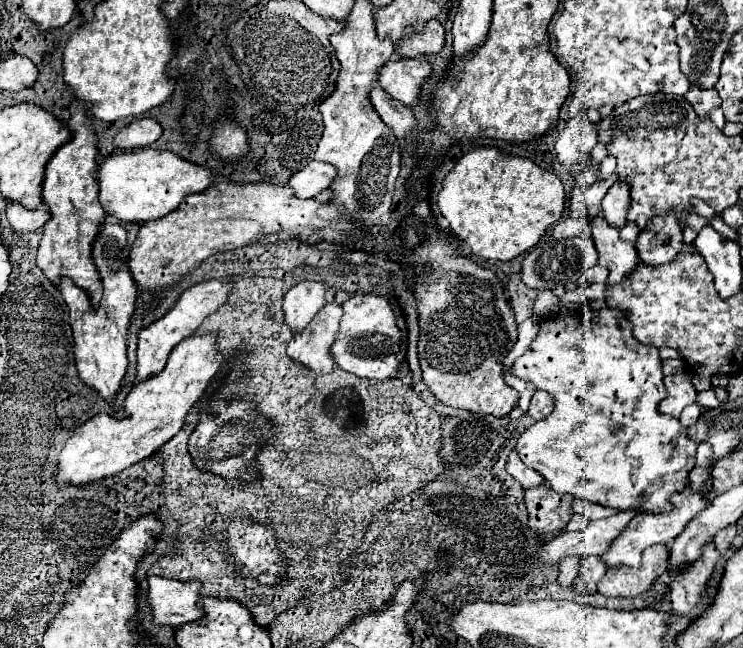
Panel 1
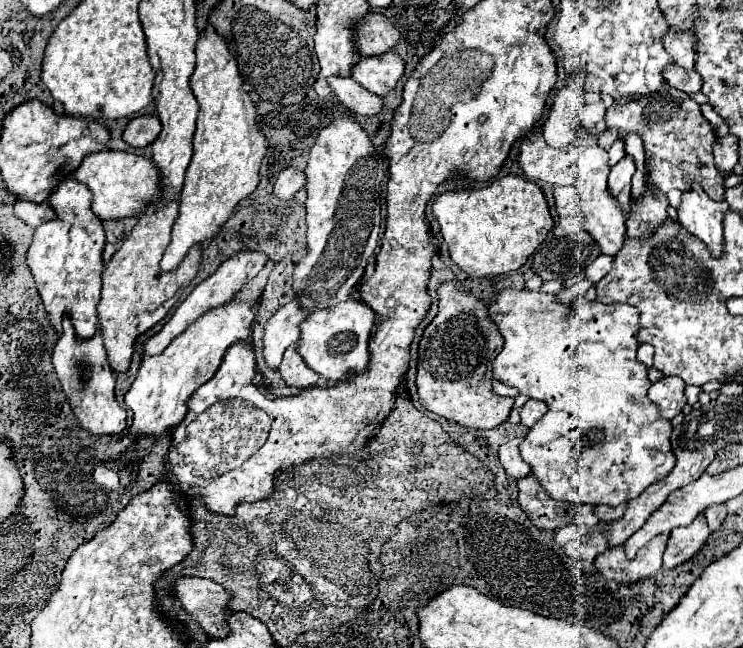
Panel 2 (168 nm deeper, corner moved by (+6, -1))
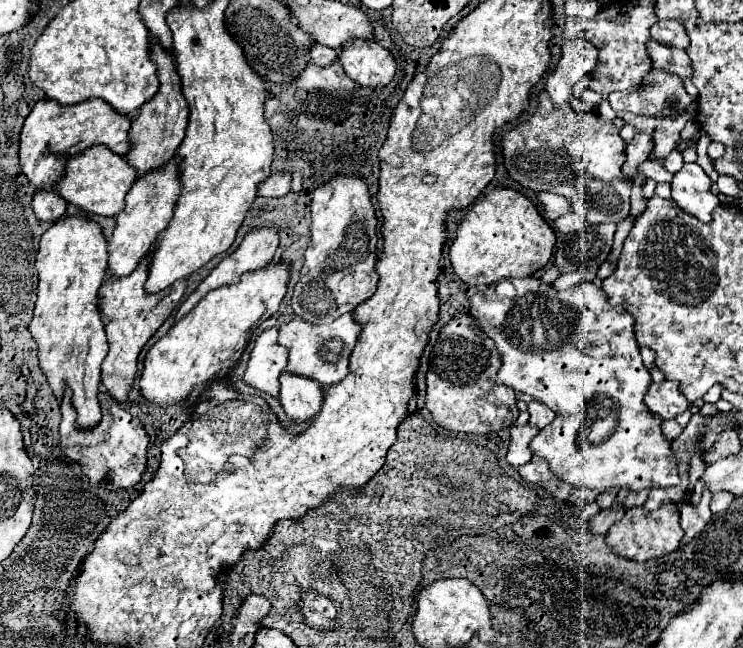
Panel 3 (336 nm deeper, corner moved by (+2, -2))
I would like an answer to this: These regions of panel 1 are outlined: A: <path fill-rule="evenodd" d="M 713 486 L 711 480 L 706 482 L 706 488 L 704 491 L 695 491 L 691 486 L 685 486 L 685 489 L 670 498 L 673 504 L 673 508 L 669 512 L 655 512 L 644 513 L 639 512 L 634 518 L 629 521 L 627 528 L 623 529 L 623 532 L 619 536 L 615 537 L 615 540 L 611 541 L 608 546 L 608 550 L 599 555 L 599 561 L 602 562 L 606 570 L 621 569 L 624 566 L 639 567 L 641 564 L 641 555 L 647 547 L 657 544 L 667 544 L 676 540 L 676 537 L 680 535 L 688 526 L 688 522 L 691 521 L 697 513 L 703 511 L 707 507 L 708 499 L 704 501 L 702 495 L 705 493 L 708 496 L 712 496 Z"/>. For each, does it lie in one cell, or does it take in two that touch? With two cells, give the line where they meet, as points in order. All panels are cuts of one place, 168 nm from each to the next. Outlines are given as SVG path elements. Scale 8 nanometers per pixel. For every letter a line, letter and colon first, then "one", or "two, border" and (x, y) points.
A: one

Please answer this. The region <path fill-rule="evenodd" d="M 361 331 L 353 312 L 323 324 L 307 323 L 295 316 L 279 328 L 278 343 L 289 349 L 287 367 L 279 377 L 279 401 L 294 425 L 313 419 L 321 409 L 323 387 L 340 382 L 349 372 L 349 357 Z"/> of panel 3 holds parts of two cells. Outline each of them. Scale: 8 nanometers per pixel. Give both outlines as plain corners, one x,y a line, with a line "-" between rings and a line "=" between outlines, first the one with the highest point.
353,312
323,324
307,323
295,316
279,328
278,343
289,349
285,372
305,375
323,387
340,382
349,372
349,357
358,343
361,331
362,327
354,320
=
281,373
279,401
295,425
313,419
320,412
323,386
318,381
297,373

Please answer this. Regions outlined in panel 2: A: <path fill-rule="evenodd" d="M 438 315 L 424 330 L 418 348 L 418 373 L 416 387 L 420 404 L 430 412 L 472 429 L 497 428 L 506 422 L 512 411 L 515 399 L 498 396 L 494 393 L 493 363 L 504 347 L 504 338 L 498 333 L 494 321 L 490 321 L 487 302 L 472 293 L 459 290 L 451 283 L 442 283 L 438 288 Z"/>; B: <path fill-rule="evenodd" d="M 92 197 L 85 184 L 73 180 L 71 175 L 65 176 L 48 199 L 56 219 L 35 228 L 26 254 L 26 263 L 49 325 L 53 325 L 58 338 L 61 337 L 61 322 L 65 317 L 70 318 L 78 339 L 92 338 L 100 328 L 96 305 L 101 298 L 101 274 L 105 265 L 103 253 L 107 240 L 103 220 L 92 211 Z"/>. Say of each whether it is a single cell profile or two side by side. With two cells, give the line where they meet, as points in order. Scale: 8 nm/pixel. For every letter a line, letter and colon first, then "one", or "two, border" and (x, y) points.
A: one
B: one

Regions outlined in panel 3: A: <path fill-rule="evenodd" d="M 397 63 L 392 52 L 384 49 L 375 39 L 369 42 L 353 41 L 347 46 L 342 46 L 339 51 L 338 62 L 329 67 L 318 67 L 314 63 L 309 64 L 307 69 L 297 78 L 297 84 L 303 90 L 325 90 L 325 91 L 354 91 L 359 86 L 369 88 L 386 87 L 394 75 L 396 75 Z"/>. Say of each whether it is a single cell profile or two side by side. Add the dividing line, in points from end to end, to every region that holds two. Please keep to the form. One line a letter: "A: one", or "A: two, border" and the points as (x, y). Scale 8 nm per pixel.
A: two, border (339, 59), (343, 70), (359, 85)

